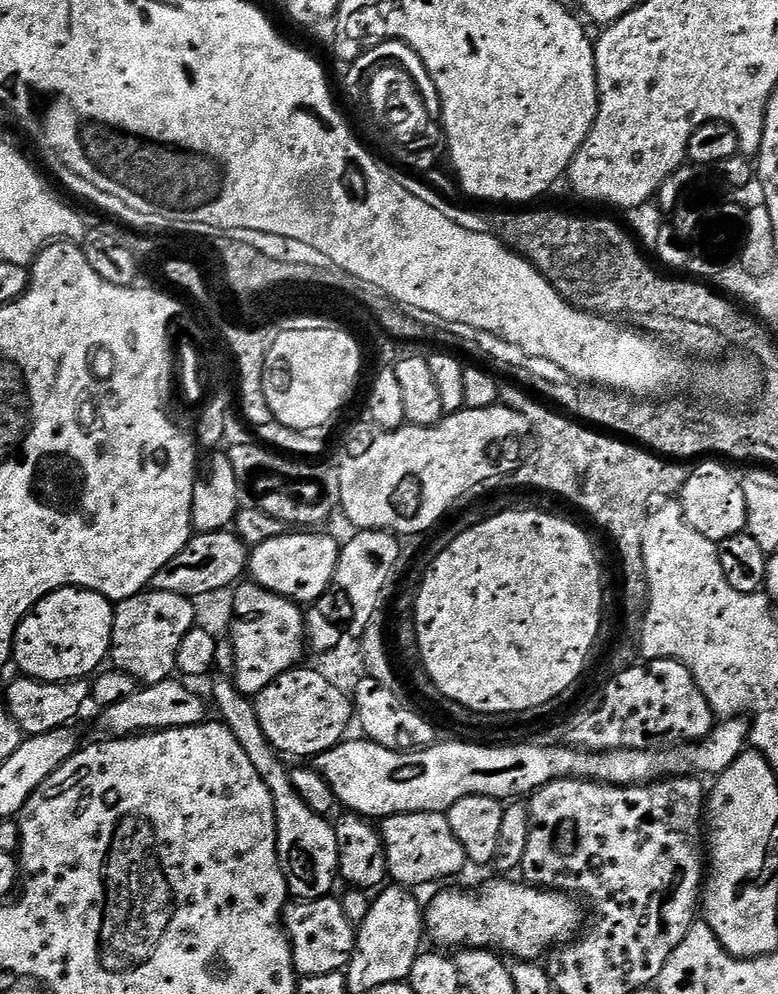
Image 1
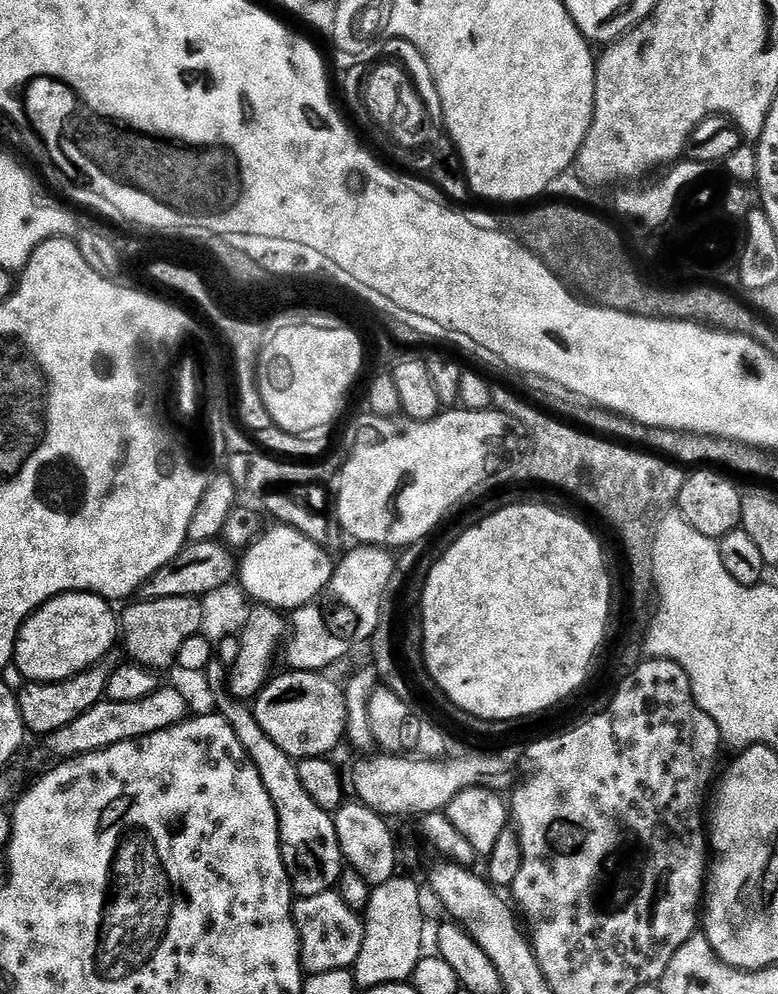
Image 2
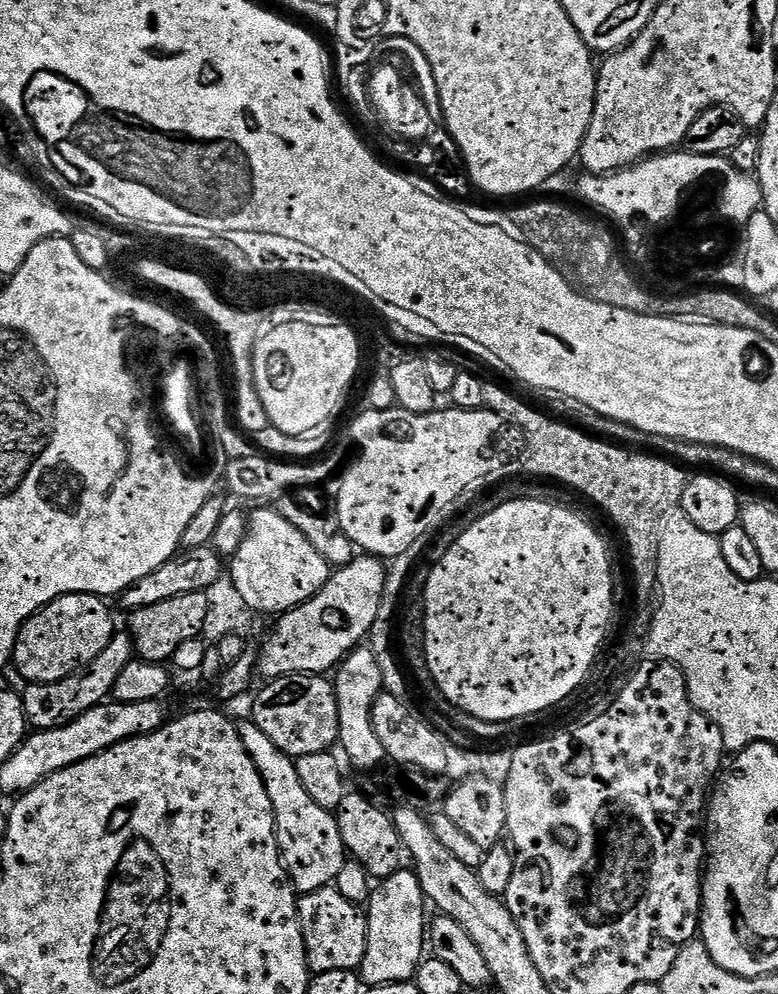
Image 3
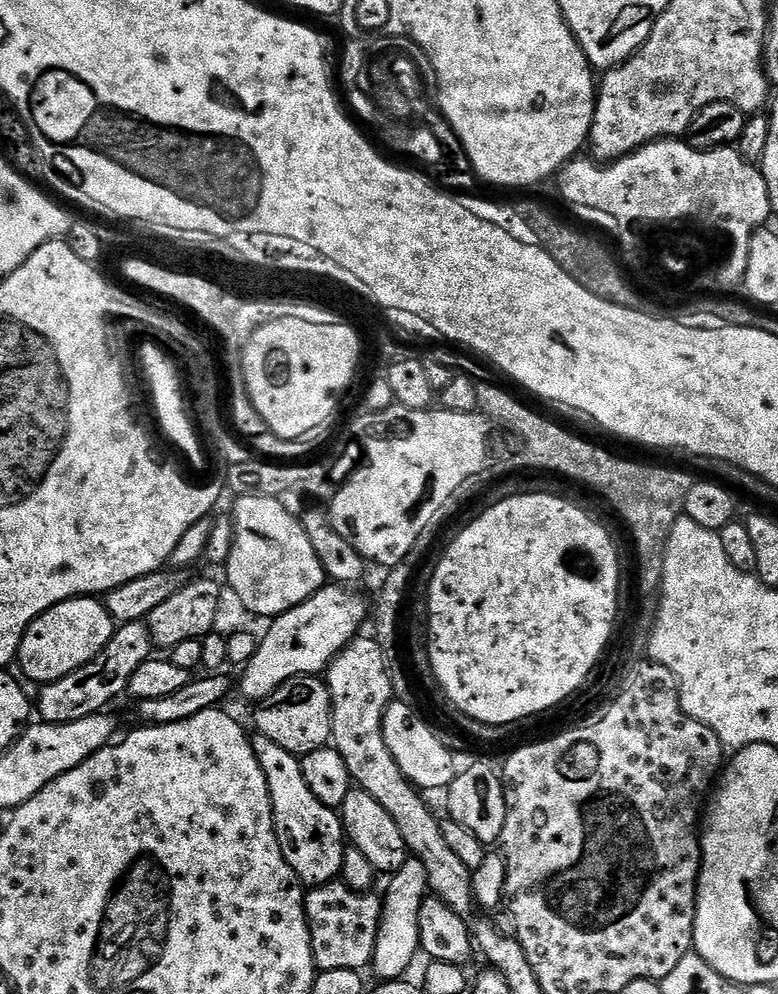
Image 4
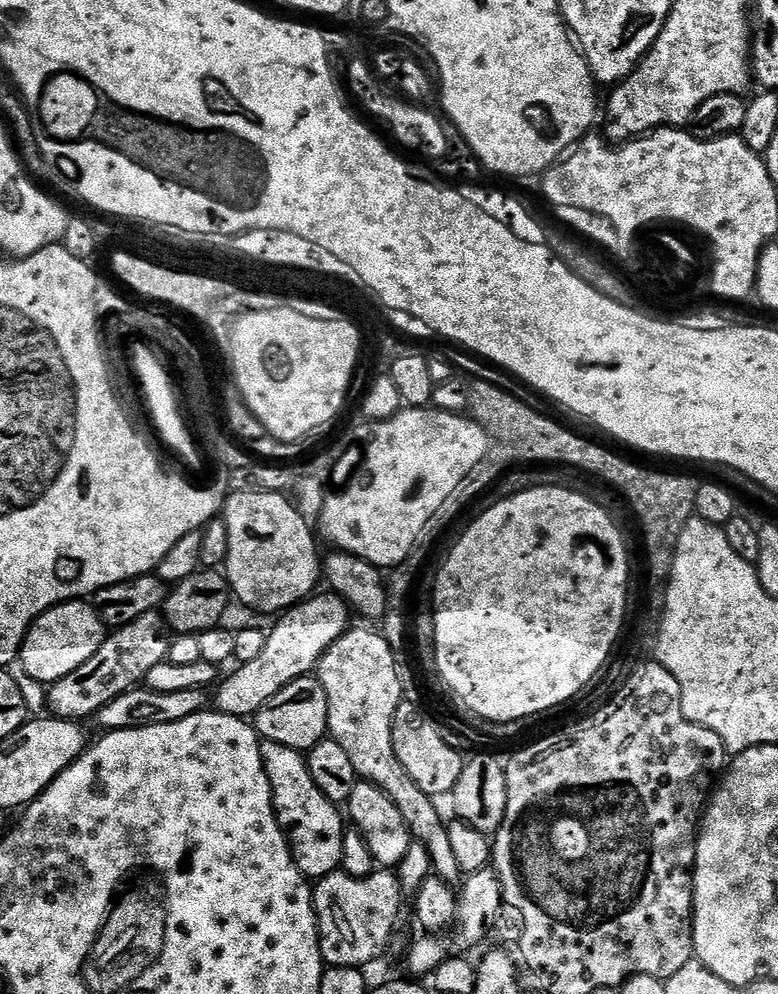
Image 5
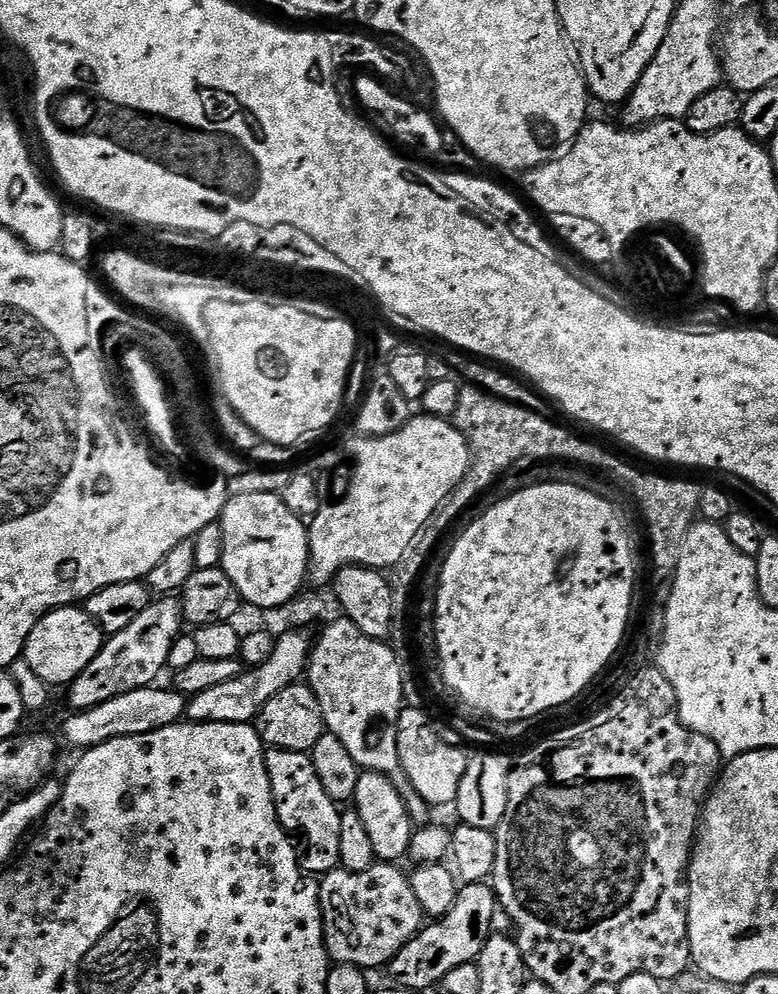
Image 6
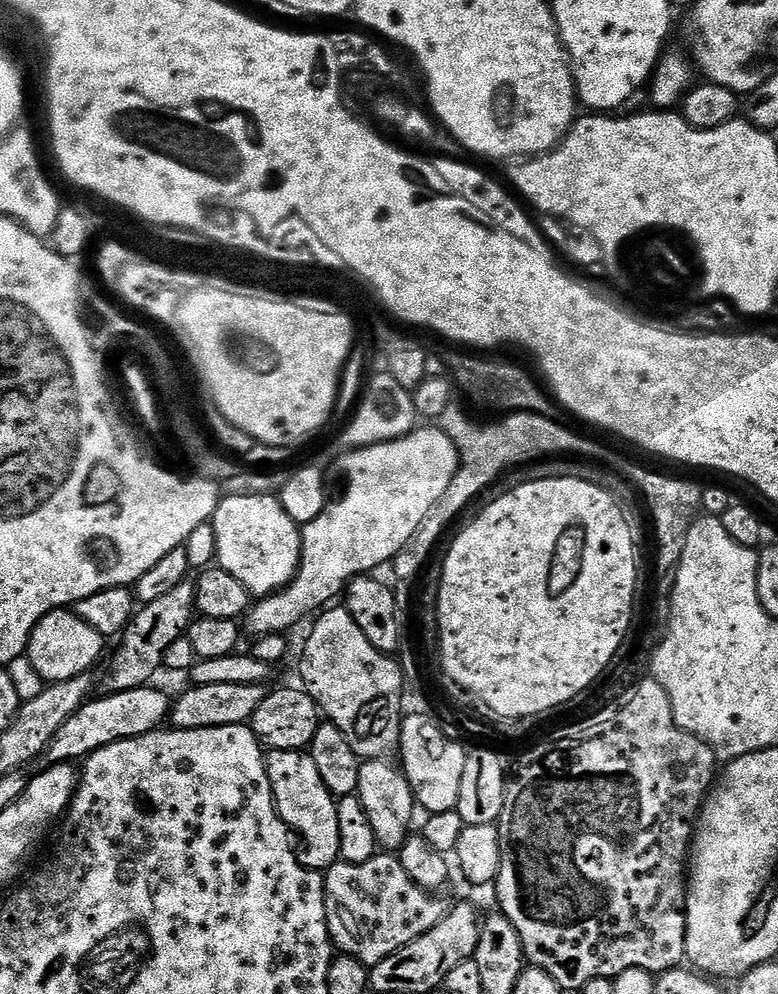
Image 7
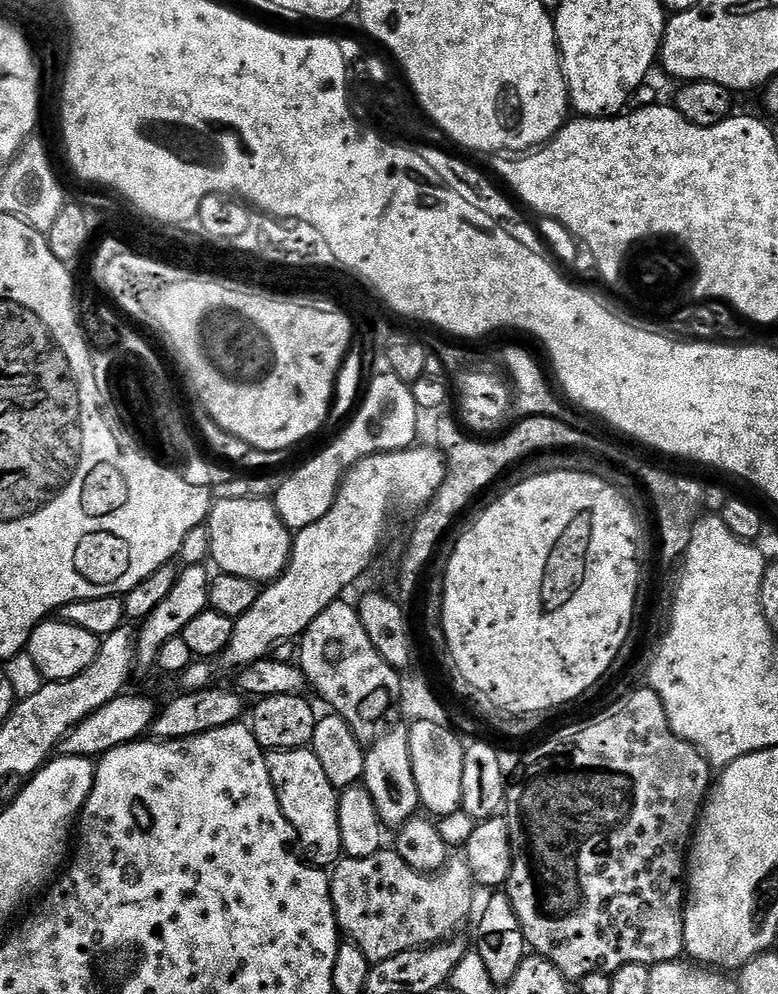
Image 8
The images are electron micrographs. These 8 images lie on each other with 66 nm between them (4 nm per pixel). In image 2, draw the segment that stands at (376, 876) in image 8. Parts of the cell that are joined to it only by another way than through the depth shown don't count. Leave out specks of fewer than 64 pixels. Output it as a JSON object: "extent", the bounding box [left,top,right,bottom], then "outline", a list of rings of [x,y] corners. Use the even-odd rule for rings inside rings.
{"extent":[292,891,364,976],"outline":[[[339,891],[299,897],[292,905],[292,921],[298,930],[300,967],[305,973],[317,976],[343,968],[351,969],[358,954],[362,954],[364,922],[361,913],[350,910],[350,906],[342,902]]]}

